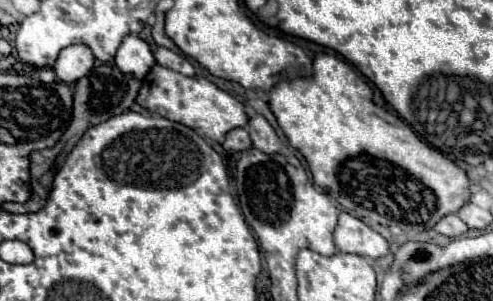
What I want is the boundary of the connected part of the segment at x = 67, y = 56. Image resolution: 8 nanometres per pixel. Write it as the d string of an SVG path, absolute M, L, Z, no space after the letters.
M72 45L72 47L66 47L64 51L60 51L58 55L58 61L54 65L54 73L56 73L56 79L62 81L62 83L76 83L80 77L84 77L92 65L94 65L94 55L90 51L90 47L86 45Z

